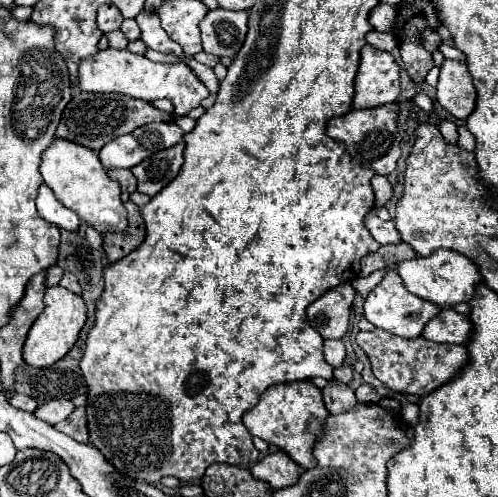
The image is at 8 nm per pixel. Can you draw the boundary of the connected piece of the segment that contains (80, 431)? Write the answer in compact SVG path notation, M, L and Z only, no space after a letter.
M76 407L70 415L70 419L62 421L56 425L58 431L70 435L72 439L80 441L80 443L90 443L90 435L88 435L88 423L86 423L86 407Z

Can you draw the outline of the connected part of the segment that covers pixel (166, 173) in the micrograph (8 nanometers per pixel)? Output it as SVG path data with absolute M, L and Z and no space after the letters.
M176 143L164 151L158 151L132 167L132 173L138 179L138 191L154 197L162 191L180 171L184 161L184 143Z

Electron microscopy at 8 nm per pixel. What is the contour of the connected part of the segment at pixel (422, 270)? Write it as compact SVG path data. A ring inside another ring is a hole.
M436 251L434 255L422 259L412 259L412 261L406 261L406 263L400 263L398 267L394 267L402 281L404 281L404 287L430 301L430 303L436 303L440 307L454 307L458 303L470 303L476 295L476 287L482 283L482 275L478 271L478 267L466 259L464 255L458 255L454 251Z

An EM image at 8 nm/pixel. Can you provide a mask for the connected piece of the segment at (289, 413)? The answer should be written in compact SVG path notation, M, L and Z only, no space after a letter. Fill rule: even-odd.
M296 381L268 387L260 395L258 403L244 413L242 421L254 437L262 437L272 445L278 445L278 449L286 451L298 465L302 465L304 469L312 469L316 465L312 449L326 415L328 411L322 401L322 391L312 381Z

